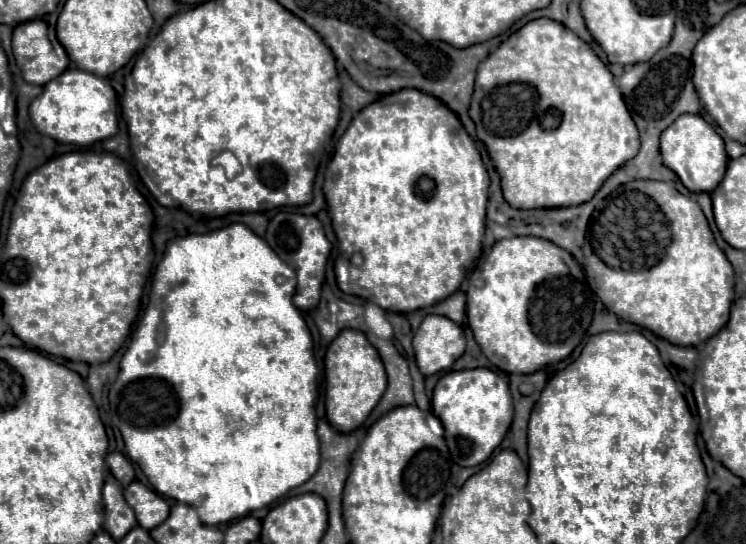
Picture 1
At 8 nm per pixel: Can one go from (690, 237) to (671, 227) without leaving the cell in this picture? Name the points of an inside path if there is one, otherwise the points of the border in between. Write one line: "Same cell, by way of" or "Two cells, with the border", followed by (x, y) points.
Same cell, by way of (679, 235)

